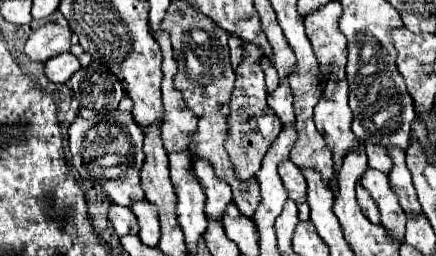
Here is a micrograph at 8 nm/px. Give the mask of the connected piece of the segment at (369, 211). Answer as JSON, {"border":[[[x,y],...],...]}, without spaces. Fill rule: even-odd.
{"border":[[[358,182],[358,186],[356,186],[356,198],[358,198],[358,204],[360,204],[364,216],[366,216],[370,222],[380,224],[380,222],[378,222],[378,206],[376,206],[376,202],[370,198],[370,192],[368,192],[360,182]]]}

